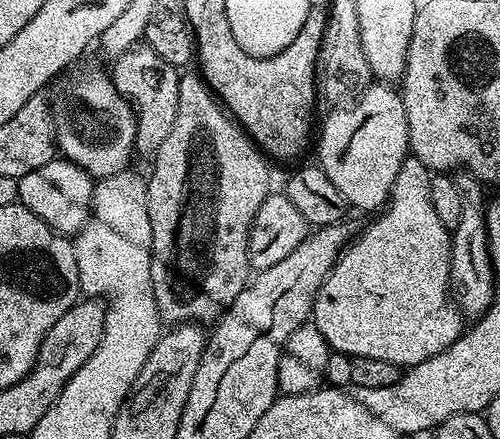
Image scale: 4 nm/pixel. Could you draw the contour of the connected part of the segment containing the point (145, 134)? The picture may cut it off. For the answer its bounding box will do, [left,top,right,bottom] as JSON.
[109,42,180,158]

